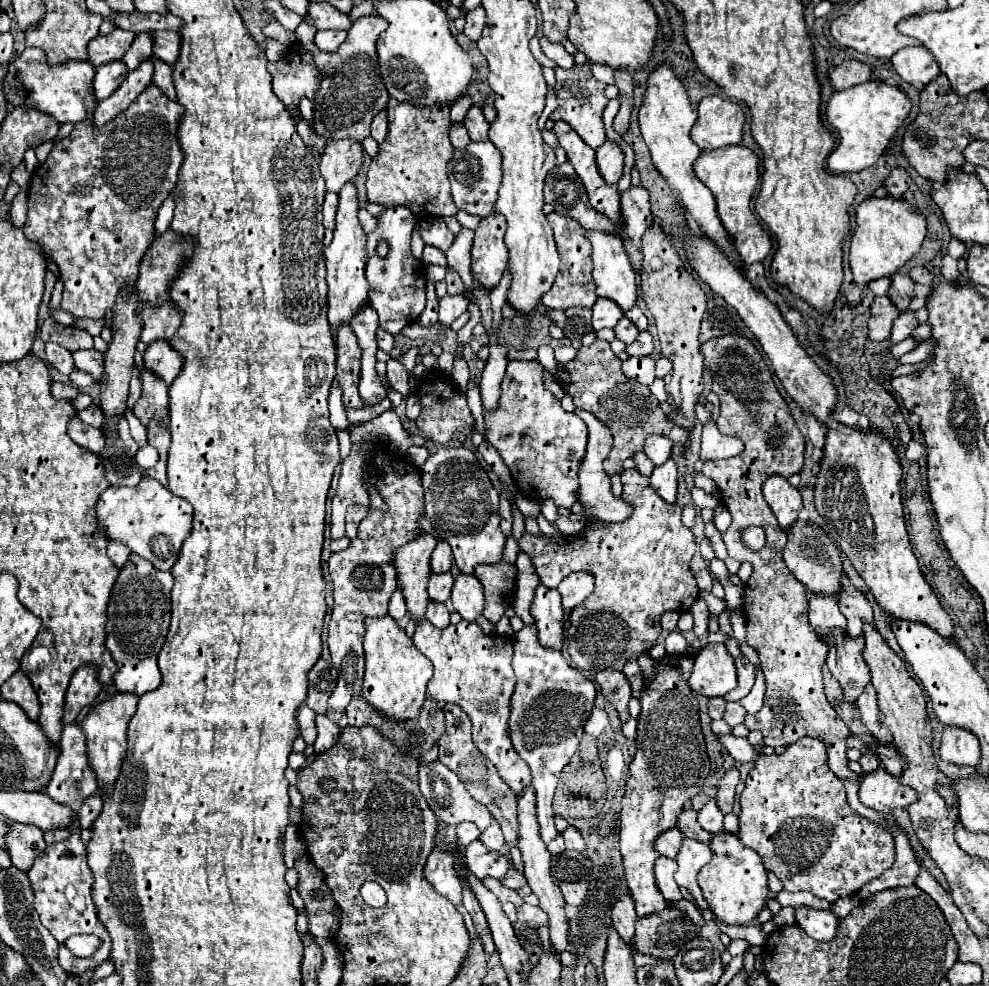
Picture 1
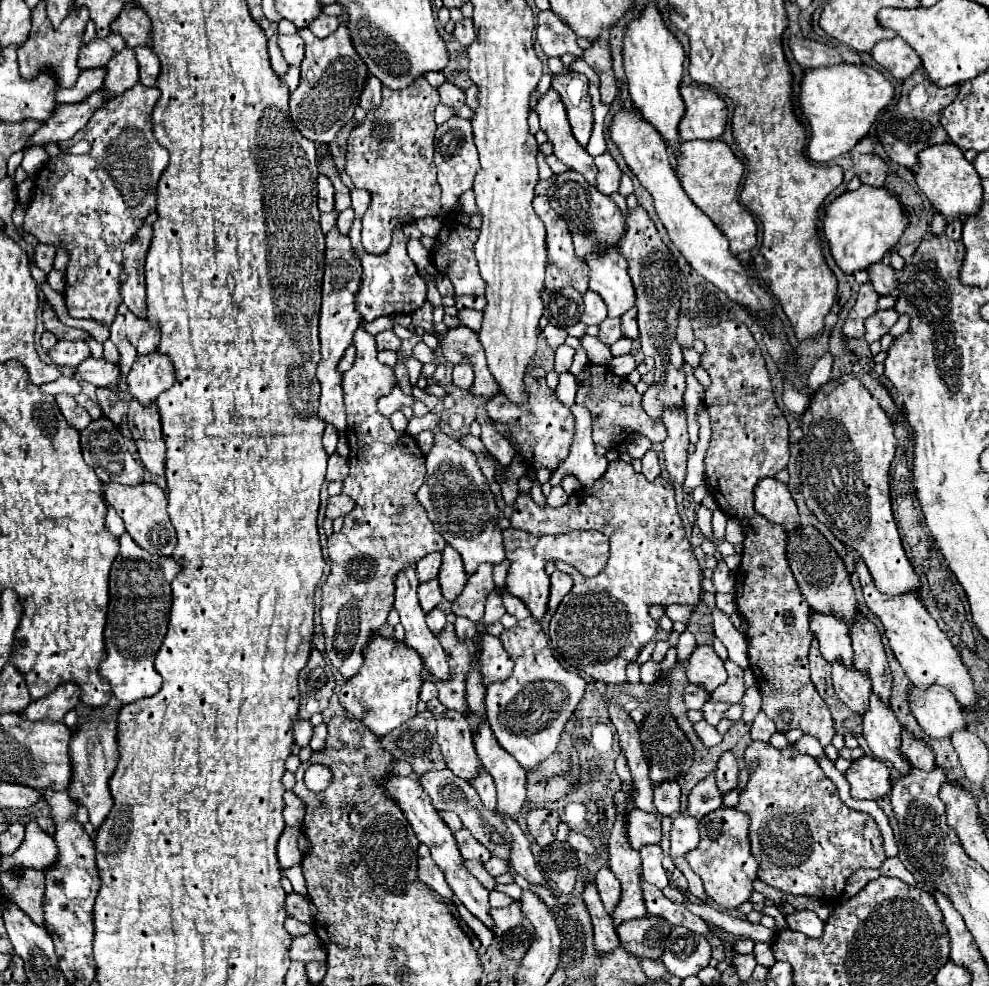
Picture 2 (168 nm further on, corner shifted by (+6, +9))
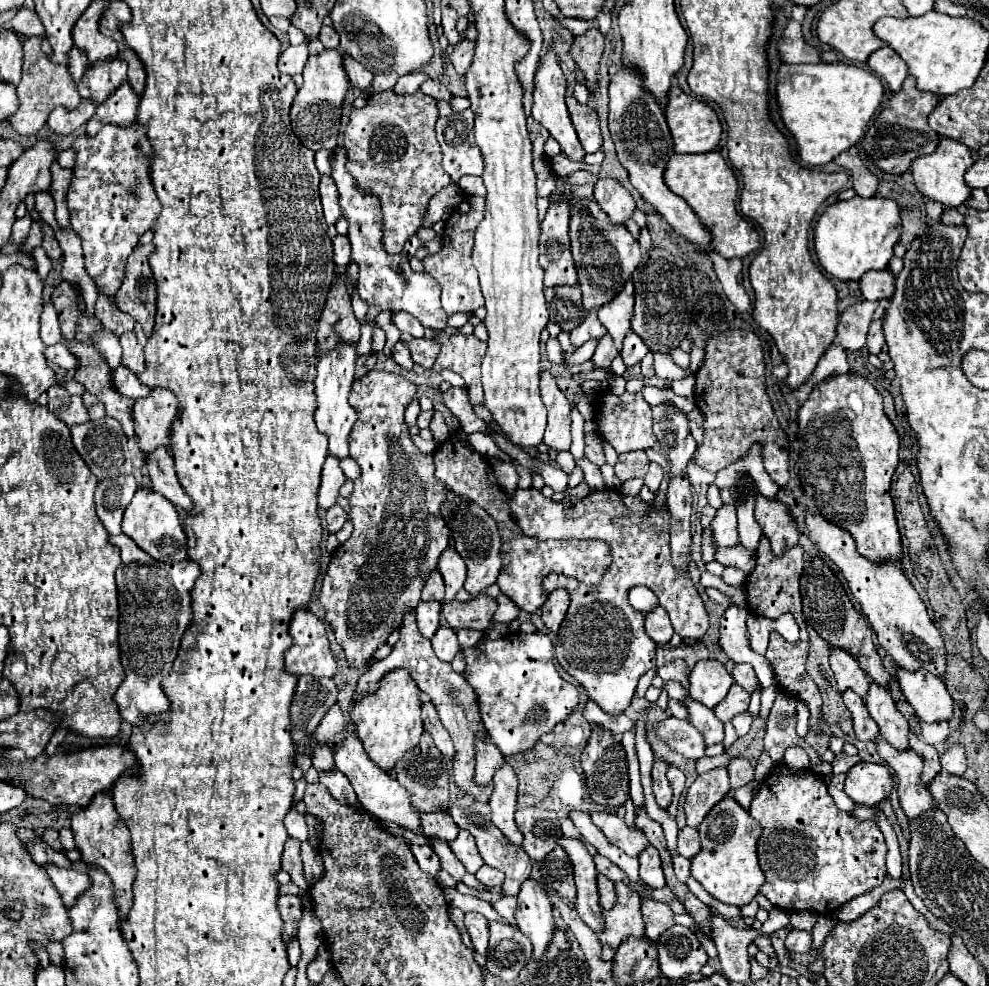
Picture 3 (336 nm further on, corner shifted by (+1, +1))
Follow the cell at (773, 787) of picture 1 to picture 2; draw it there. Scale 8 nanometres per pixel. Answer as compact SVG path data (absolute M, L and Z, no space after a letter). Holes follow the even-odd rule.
M752 742L744 752L746 766L756 764L746 788L740 792L736 810L750 816L750 846L760 864L758 878L786 894L812 896L824 902L832 902L842 896L846 880L860 868L878 868L886 858L882 846L882 834L870 814L850 810L840 798L836 784L824 774L820 764L802 754L794 744L778 750L766 742Z

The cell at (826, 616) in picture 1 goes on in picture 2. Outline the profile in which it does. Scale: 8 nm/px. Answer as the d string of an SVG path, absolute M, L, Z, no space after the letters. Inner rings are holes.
M810 614L810 630L820 642L820 652L828 662L840 658L846 666L852 666L852 646L848 638L848 624L832 614Z

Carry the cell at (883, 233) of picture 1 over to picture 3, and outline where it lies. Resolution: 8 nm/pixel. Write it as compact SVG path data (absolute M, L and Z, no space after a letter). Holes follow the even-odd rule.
M855 196L829 206L815 224L815 252L819 264L829 276L839 280L859 280L867 270L883 270L893 258L893 246L899 242L901 218L893 200Z

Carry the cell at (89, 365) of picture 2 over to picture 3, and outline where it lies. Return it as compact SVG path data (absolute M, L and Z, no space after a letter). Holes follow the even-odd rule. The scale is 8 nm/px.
M119 366L113 372L113 386L119 394L129 396L129 398L145 398L145 396L151 394L151 388L141 384L139 378L125 366Z

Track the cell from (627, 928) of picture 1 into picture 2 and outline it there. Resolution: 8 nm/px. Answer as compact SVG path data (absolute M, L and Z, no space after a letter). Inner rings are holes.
M602 868L596 874L596 888L606 912L612 914L612 910L616 910L616 902L620 902L620 882L616 882L616 876L610 872L610 868Z

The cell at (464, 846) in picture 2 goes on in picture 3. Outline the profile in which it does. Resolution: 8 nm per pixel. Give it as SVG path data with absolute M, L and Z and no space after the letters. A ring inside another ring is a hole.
M459 830L457 838L453 842L449 842L453 854L461 860L461 864L465 866L467 872L475 874L481 866L483 866L483 858L479 856L479 850L475 846L475 838L467 832L467 830Z

